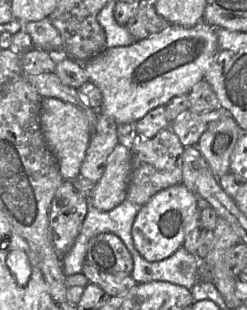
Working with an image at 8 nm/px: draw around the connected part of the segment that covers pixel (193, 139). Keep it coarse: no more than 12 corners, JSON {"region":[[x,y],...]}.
{"region":[[188,109],[169,128],[183,146],[196,146],[212,123],[231,113]]}

